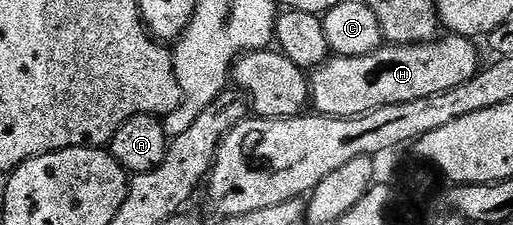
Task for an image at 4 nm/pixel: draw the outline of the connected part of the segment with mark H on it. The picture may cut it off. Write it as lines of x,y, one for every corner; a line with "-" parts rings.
453,33
443,37
435,38
428,43
403,43
401,45
383,45
378,50
373,51
370,55
364,57
331,57
322,64
321,67
315,67
309,76
310,81
310,103
313,110
319,115
335,115
338,119
347,119
348,117
356,117
357,115
367,115
370,111
380,109
384,105
400,105
404,101
420,101
420,97
432,97
432,93
444,93
444,89
456,89
456,85
464,85
464,81
468,81
473,75
480,70
480,62
478,63
478,51
474,48
475,40
470,37
463,37

